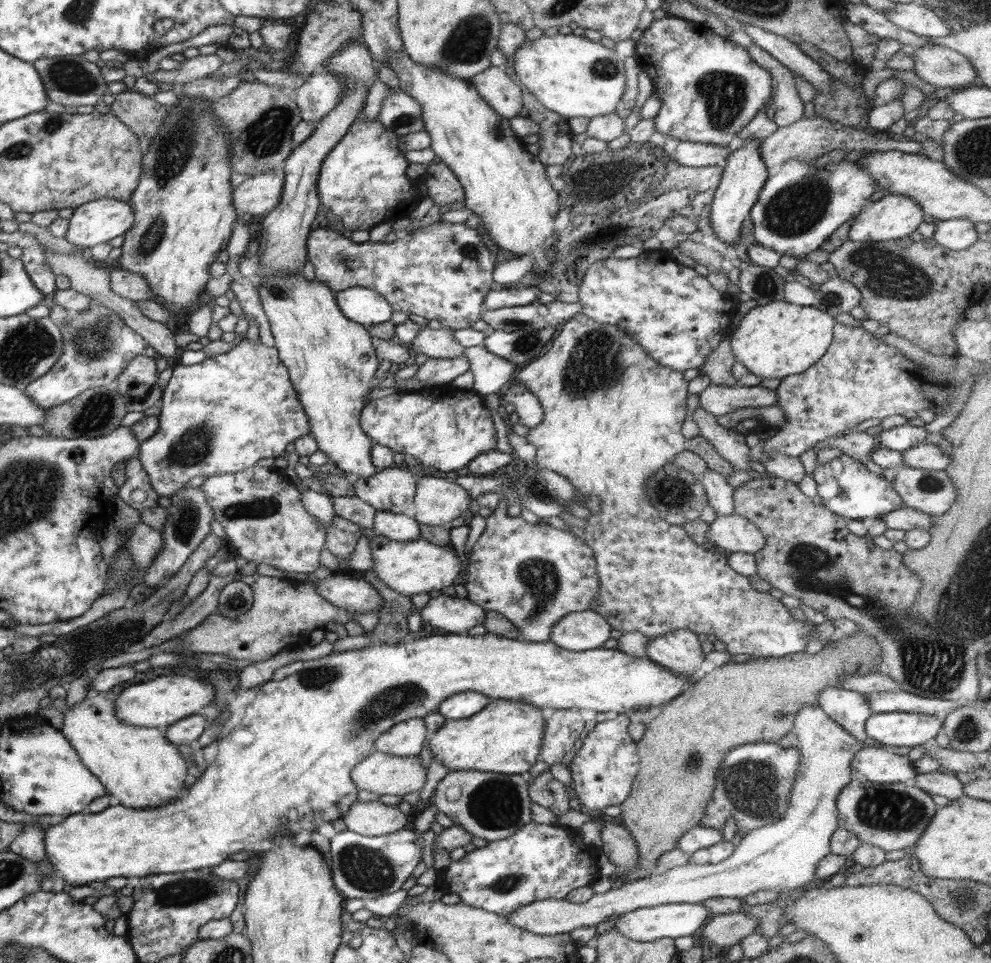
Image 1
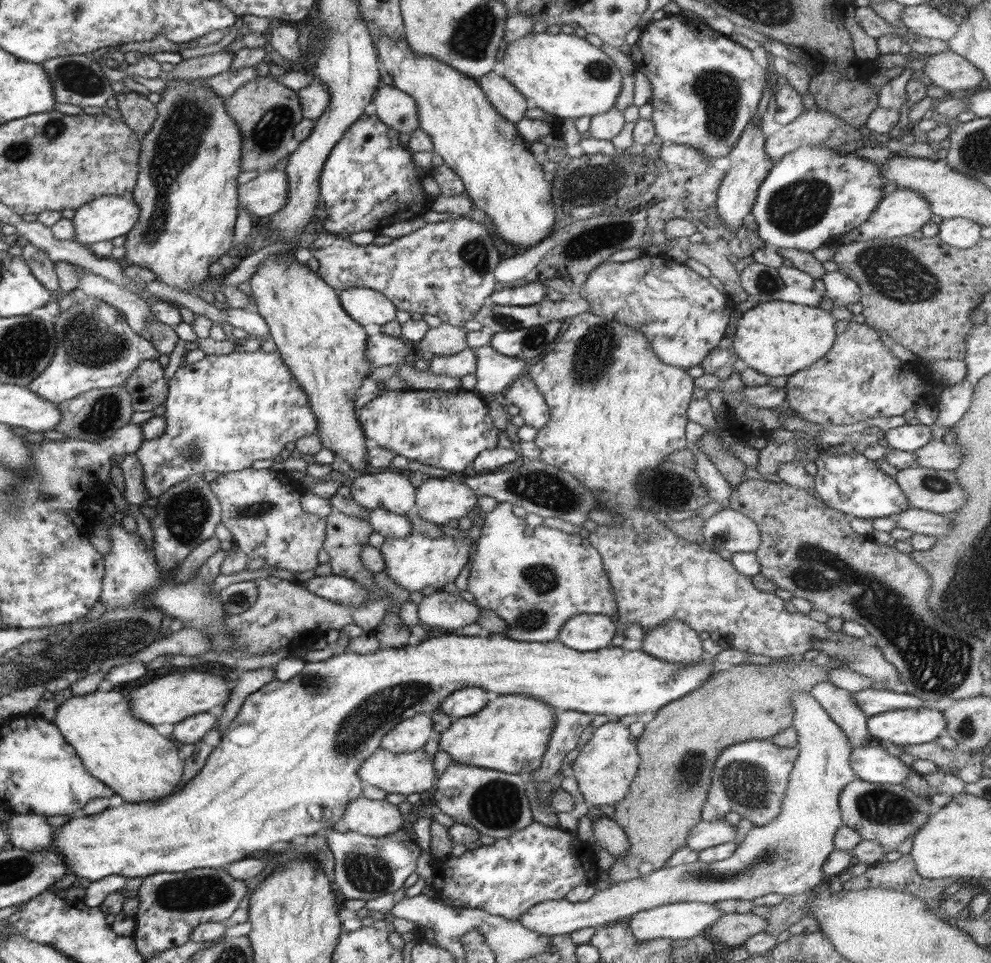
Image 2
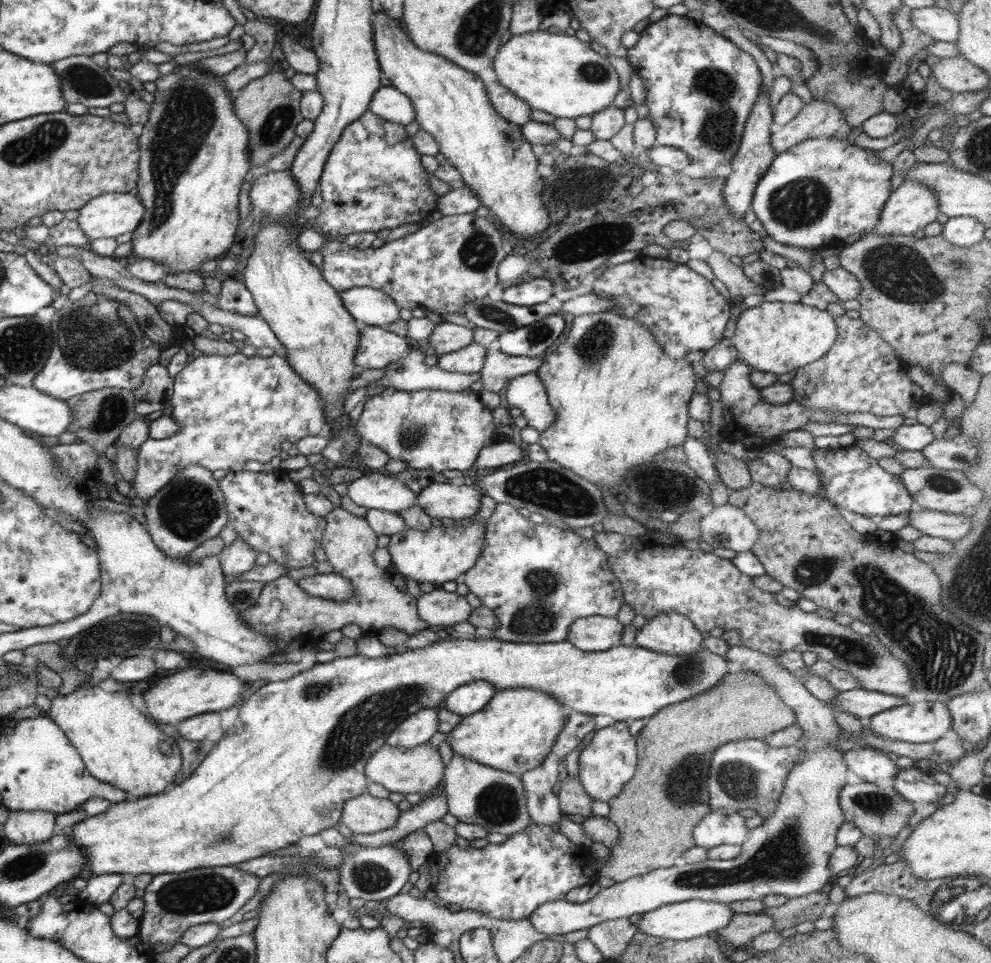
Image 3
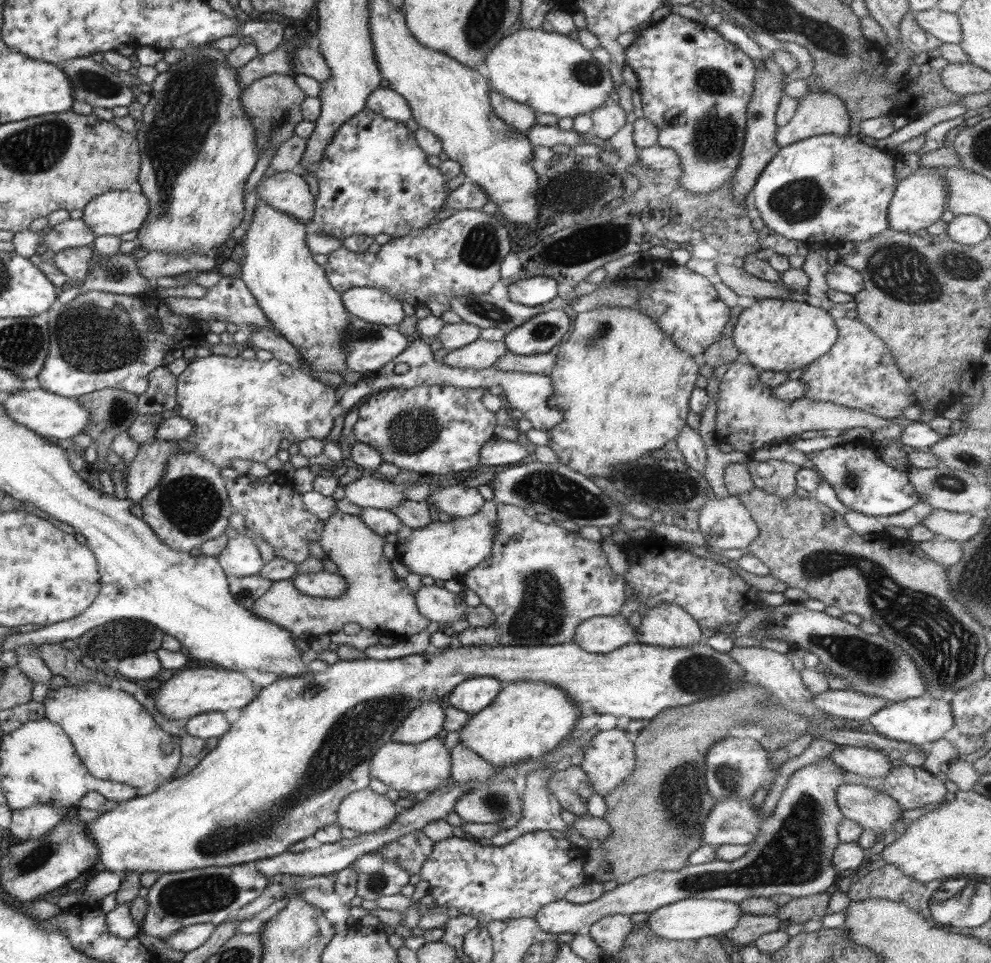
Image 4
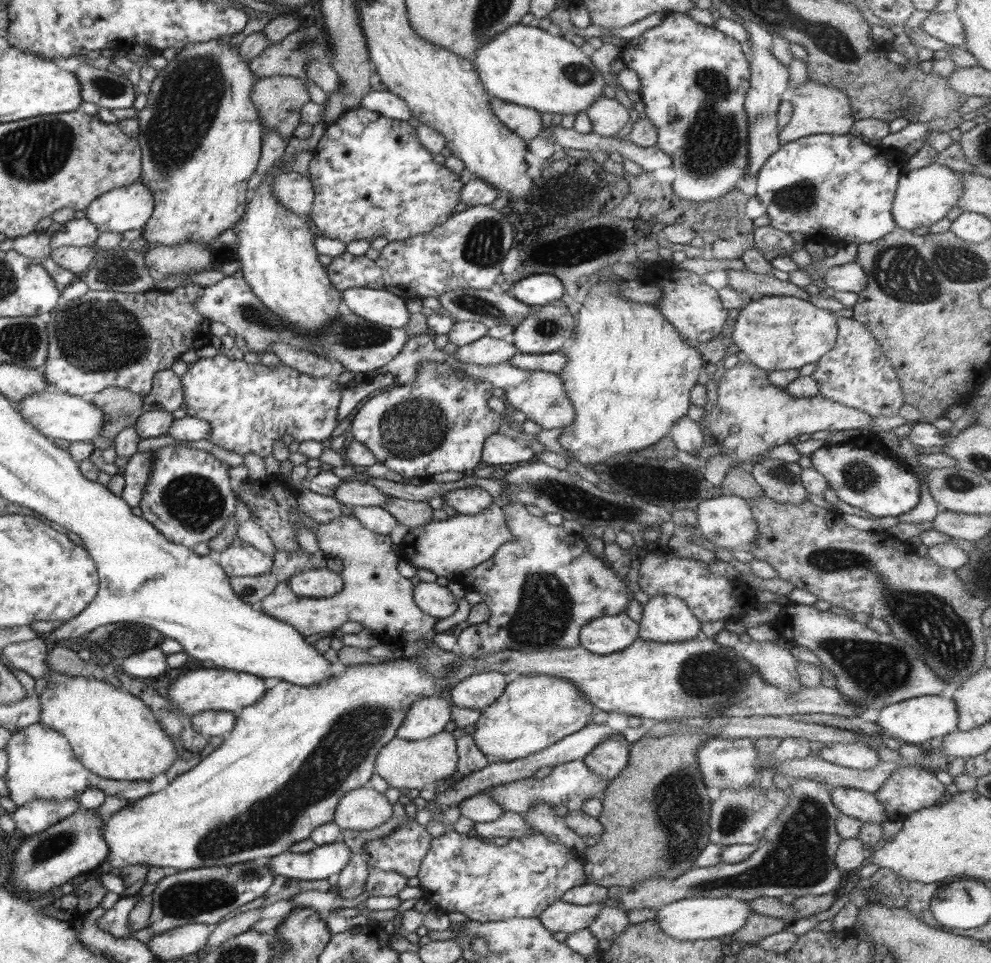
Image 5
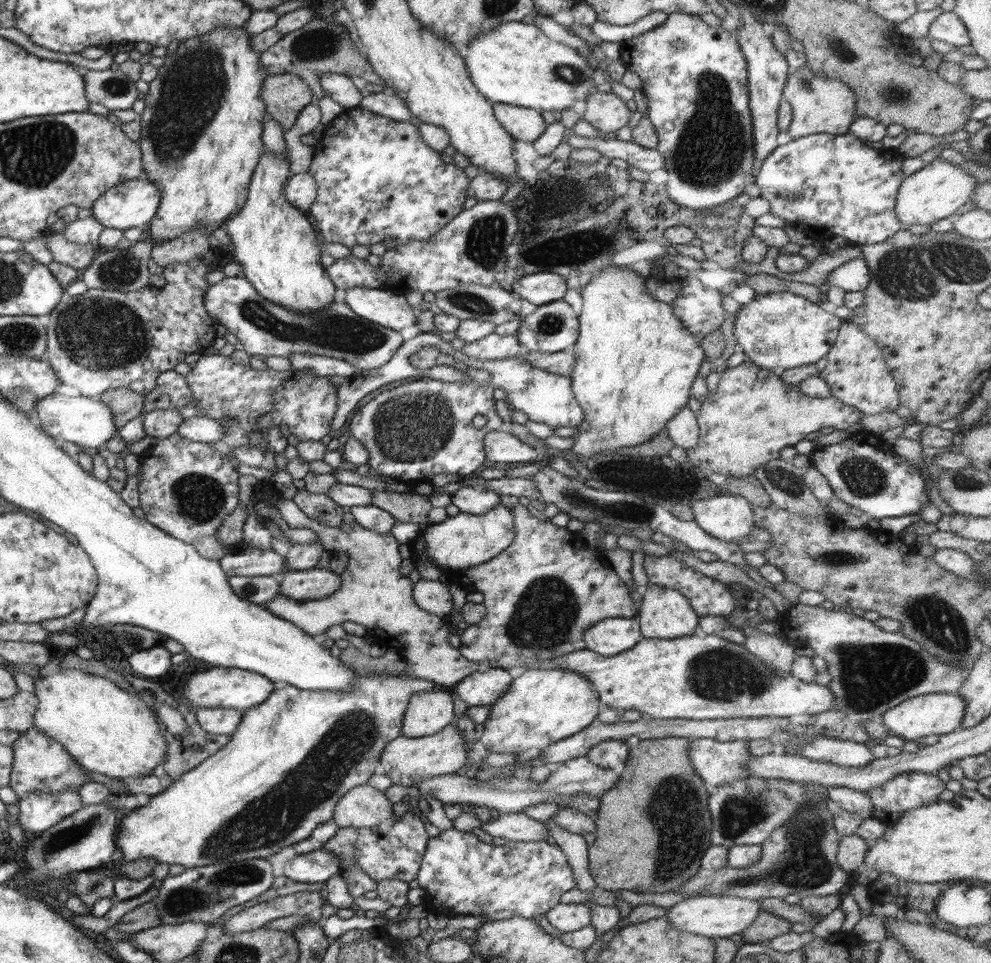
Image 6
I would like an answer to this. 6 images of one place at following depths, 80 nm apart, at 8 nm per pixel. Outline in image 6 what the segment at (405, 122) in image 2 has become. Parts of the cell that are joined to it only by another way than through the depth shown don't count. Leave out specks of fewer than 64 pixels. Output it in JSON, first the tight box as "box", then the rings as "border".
{"box":[360,92,412,122],"border":[[[365,92],[360,107],[374,114],[391,118],[400,122],[408,122],[412,116],[411,110],[399,95],[390,92]]]}

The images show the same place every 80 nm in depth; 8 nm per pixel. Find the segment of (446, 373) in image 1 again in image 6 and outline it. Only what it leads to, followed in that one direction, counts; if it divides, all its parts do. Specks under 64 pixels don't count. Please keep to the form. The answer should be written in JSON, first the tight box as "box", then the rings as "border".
{"box":[461,332,522,360],"border":[[[495,332],[480,340],[466,343],[461,349],[466,356],[478,360],[504,360],[519,356],[522,346],[518,342],[517,333],[499,336]]]}

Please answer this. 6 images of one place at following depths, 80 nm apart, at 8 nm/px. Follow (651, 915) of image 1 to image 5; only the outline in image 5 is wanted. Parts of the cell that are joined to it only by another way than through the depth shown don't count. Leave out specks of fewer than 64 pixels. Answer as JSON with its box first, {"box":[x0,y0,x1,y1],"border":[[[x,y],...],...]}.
{"box":[655,898,752,941],"border":[[[683,898],[660,907],[655,919],[664,934],[678,940],[695,941],[733,935],[745,925],[748,916],[752,913],[752,907],[748,902],[736,900],[736,898]]]}

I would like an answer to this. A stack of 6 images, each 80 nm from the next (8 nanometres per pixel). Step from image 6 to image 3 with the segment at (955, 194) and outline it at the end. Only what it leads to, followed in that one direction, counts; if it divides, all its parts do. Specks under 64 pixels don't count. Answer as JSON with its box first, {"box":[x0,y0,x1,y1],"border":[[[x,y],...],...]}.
{"box":[876,181,938,235],"border":[[[904,181],[896,191],[890,194],[880,214],[880,224],[876,226],[876,234],[914,235],[936,222],[938,203],[936,193],[928,187]]]}

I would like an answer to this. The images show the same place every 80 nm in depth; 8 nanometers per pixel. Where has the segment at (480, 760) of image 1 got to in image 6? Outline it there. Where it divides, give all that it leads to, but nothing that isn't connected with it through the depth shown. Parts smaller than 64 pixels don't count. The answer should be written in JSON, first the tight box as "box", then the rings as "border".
{"box":[479,669,600,754],"border":[[[528,669],[525,674],[512,679],[508,692],[490,707],[488,718],[483,722],[484,731],[479,741],[491,753],[521,754],[528,749],[545,749],[549,744],[568,738],[592,724],[599,715],[600,697],[592,682],[584,675],[558,669]]]}

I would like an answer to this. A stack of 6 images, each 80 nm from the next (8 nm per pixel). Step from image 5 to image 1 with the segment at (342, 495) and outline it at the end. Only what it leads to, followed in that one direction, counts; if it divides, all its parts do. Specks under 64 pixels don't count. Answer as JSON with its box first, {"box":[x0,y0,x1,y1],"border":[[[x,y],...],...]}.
{"box":[353,465,418,514],"border":[[[405,465],[381,469],[370,478],[353,478],[355,495],[376,510],[404,514],[414,502],[418,476]]]}

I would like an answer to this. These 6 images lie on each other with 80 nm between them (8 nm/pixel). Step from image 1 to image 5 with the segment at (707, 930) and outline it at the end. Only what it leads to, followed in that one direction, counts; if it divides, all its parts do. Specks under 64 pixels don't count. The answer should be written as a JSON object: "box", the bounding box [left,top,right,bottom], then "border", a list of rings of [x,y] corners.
{"box":[733,913,788,945],"border":[[[752,913],[748,916],[745,925],[733,934],[733,938],[739,940],[739,942],[756,945],[759,940],[782,932],[787,926],[788,922],[782,918],[772,918],[763,914]]]}

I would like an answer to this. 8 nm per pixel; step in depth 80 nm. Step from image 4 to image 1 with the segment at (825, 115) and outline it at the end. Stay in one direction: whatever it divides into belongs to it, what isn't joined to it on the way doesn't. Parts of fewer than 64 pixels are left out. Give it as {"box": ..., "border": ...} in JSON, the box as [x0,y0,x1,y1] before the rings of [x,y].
{"box":[760,114,922,175],"border":[[[815,114],[815,117],[803,117],[790,126],[778,127],[774,134],[762,139],[760,143],[760,157],[766,163],[769,175],[780,171],[780,167],[788,161],[812,161],[812,159],[818,159],[833,150],[845,150],[848,153],[852,151],[896,150],[906,154],[922,155],[922,144],[916,141],[906,142],[906,140],[898,142],[898,140],[881,137],[881,135],[868,134],[864,129],[846,127],[843,123],[830,118],[822,118],[818,114]]]}

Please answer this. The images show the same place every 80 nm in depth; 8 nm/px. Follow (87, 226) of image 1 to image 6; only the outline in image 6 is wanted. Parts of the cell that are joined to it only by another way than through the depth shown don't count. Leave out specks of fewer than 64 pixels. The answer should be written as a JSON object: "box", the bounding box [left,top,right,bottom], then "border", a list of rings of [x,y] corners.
{"box":[92,174,163,231],"border":[[[143,174],[136,181],[125,181],[124,183],[109,189],[99,200],[96,200],[92,208],[92,217],[105,228],[126,231],[131,228],[144,229],[149,225],[152,218],[160,208],[160,201],[163,199],[163,192],[160,187],[148,180]]]}

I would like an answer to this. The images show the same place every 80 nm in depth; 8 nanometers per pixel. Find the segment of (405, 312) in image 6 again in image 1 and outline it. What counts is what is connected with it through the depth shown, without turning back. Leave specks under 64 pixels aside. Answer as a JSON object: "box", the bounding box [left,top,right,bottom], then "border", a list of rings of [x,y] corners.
{"box":[335,286,392,326],"border":[[[356,286],[336,291],[335,296],[342,314],[352,322],[368,326],[390,321],[392,306],[374,290]]]}

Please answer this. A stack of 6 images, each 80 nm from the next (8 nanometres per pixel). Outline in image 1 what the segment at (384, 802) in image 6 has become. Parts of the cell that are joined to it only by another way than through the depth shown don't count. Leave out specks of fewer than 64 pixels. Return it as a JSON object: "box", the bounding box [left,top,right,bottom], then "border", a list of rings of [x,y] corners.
{"box":[342,801,411,837],"border":[[[356,801],[342,815],[347,829],[362,836],[377,837],[406,829],[411,821],[408,816],[394,807],[380,801]]]}

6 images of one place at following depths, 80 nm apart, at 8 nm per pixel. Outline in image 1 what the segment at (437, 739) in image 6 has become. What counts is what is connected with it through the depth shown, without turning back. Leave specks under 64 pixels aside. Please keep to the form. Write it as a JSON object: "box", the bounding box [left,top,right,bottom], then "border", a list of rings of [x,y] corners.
{"box":[351,751,428,797],"border":[[[376,751],[359,763],[352,770],[351,776],[359,790],[369,790],[378,796],[390,794],[390,796],[403,797],[410,792],[419,792],[424,786],[426,776],[428,776],[427,772],[428,770],[422,767],[420,756],[396,757],[392,754]]]}

